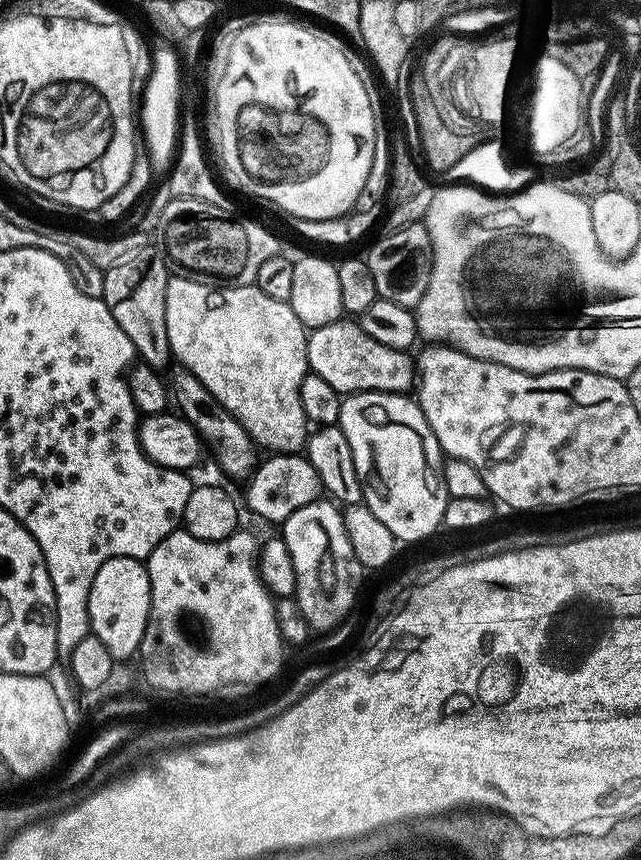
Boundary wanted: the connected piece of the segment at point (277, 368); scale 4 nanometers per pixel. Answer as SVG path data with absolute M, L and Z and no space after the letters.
M176 274L169 279L166 286L166 334L170 338L170 346L172 347L175 363L192 374L206 388L213 401L223 411L230 413L248 431L248 436L253 444L261 449L269 448L267 451L272 454L296 454L303 449L310 431L309 421L304 419L302 398L300 397L300 387L304 377L309 375L310 372L308 366L308 332L303 322L298 318L298 314L294 314L294 310L287 300L270 298L270 294L262 294L260 288L251 284L213 286L211 283L201 282L196 278Z

